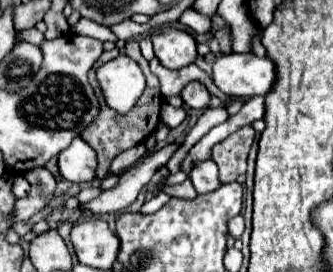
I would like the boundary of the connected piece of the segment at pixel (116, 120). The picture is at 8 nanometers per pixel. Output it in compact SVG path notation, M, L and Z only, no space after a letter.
M129 39L127 45L125 45L125 53L127 53L127 57L131 57L131 59L135 59L135 61L139 63L139 67L143 69L143 73L145 73L145 77L147 77L147 89L145 89L145 93L141 95L141 99L137 101L137 105L135 105L127 115L117 115L117 111L113 111L111 107L107 107L105 97L96 79L96 70L102 64L117 57L117 48L103 52L92 69L88 72L89 83L95 91L99 103L101 103L101 115L81 133L81 137L83 137L83 141L87 141L87 143L95 149L95 153L97 153L97 159L99 159L97 177L99 177L99 179L105 179L105 177L109 175L109 165L111 165L111 161L113 161L121 151L139 145L139 143L141 143L143 139L147 139L147 137L157 129L157 125L159 125L159 109L161 109L161 103L163 103L163 101L161 101L161 93L159 93L159 81L157 81L157 77L149 71L149 63L143 59L137 41Z

